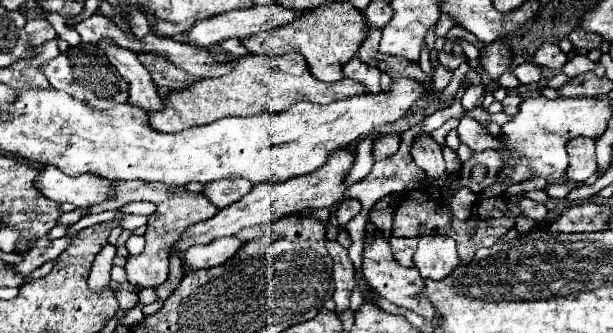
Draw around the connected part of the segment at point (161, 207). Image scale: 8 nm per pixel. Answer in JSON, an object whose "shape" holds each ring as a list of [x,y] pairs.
{"shape":[[[113,180],[113,188],[115,188],[115,196],[111,200],[107,198],[105,202],[99,202],[95,206],[87,206],[83,216],[101,214],[105,210],[119,210],[125,204],[131,204],[131,202],[137,202],[137,200],[153,202],[157,206],[155,214],[151,214],[147,222],[147,231],[144,234],[146,243],[143,252],[139,256],[127,258],[127,264],[125,264],[127,282],[131,286],[135,286],[137,292],[143,290],[143,288],[149,288],[149,286],[163,284],[167,280],[169,252],[171,252],[173,244],[181,238],[183,230],[187,230],[189,226],[193,226],[197,222],[209,220],[219,212],[219,208],[213,206],[213,202],[205,194],[195,194],[195,192],[189,192],[187,188],[181,188],[181,186],[167,186],[165,182],[143,182],[143,180],[119,182],[119,180]]]}

